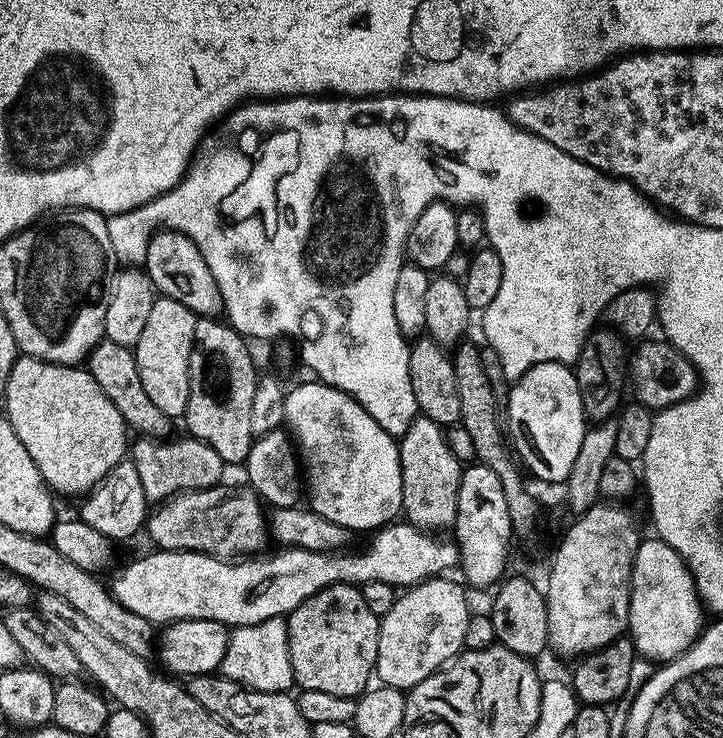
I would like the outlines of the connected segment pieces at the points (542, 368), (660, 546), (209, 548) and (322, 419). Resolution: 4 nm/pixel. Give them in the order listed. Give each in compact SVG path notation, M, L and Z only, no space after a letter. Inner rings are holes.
M538 362L530 366L530 370L526 370L526 374L522 374L522 378L515 380L509 387L506 411L506 432L519 463L525 469L528 467L538 479L548 484L563 485L574 466L574 458L582 446L586 431L582 394L578 390L575 371L569 365L558 362Z
M641 539L636 551L636 561L632 564L632 578L628 585L630 614L628 615L627 635L641 657L653 662L667 662L682 655L699 638L706 624L706 619L704 620L706 609L700 602L696 583L686 562L664 540L651 539Z
M250 486L243 487L232 488L225 496L223 487L201 488L157 503L146 521L146 532L156 543L153 545L165 552L205 552L221 558L248 558L259 553L270 540L268 516L260 495Z
M311 383L287 393L284 415L284 424L306 469L307 503L313 512L338 522L352 534L371 533L393 523L404 507L399 443L354 397L329 384Z

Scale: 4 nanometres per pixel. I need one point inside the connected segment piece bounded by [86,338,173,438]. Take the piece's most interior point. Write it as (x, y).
(115, 368)

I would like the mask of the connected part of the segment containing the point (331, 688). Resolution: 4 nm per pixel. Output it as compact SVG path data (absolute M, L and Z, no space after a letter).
M357 585L326 586L306 598L286 619L294 681L301 689L356 698L369 687L378 658L380 617L366 606Z

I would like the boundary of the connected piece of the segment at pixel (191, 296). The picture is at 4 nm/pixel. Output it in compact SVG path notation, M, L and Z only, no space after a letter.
M160 230L148 241L148 250L144 254L143 267L152 280L152 286L160 296L169 296L200 318L212 318L223 309L224 299L210 274L210 266L202 258L196 243L183 232Z

